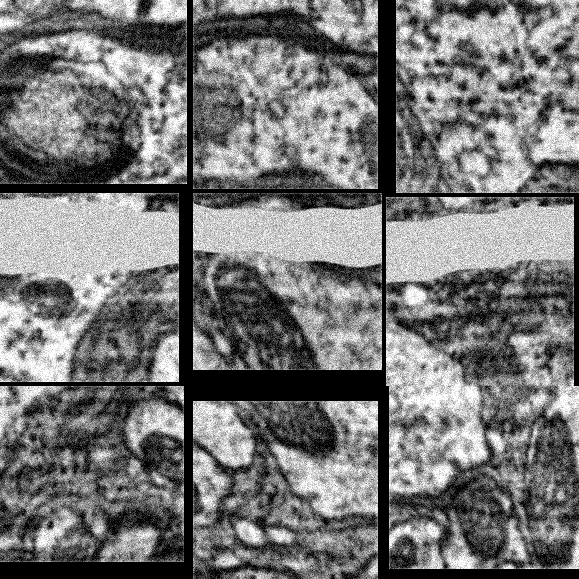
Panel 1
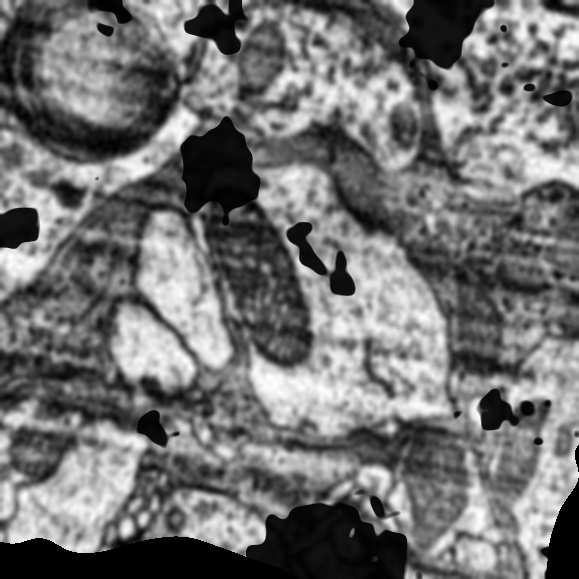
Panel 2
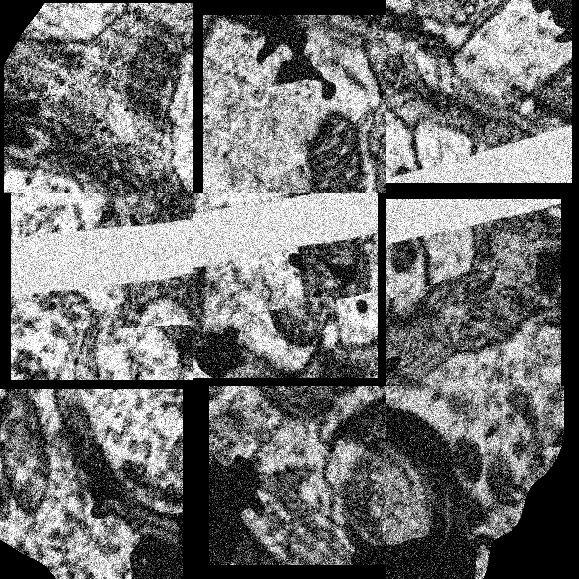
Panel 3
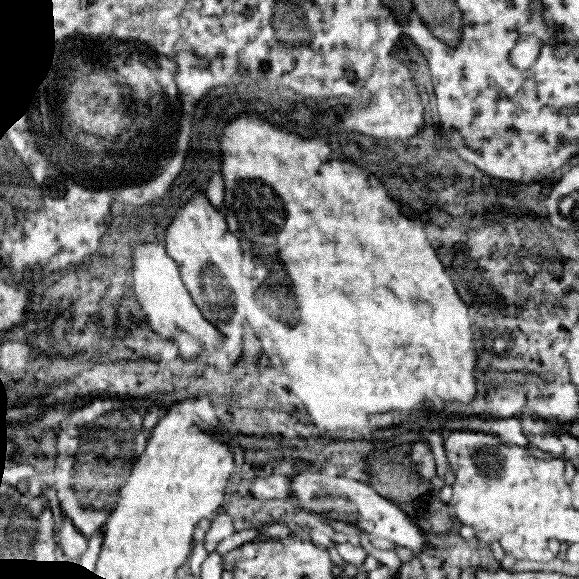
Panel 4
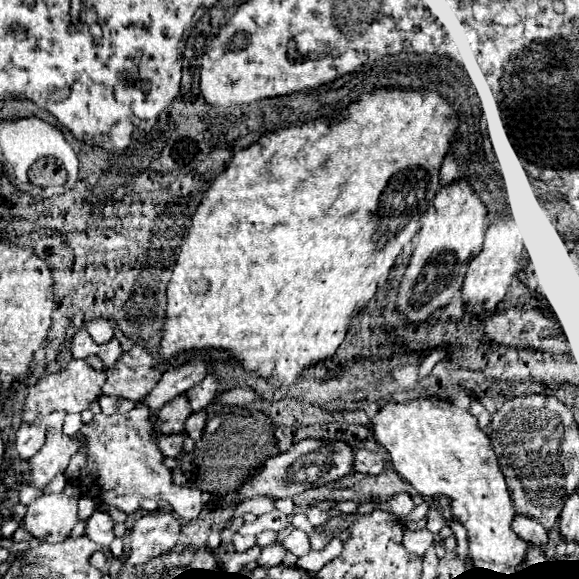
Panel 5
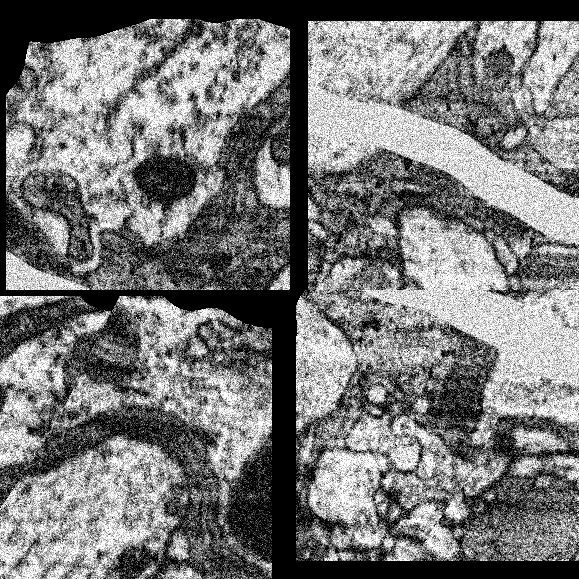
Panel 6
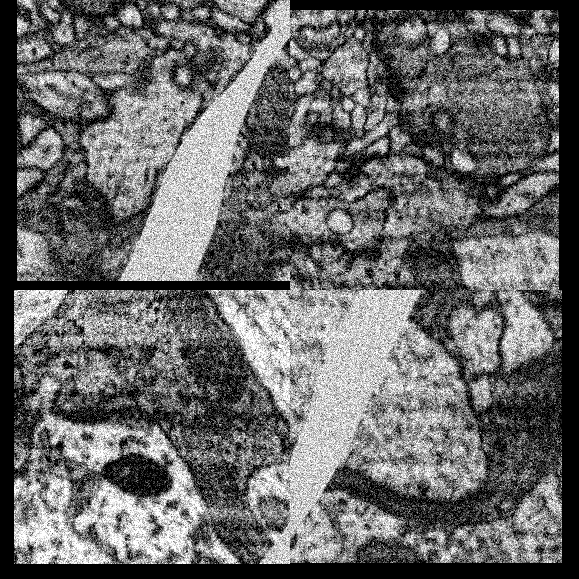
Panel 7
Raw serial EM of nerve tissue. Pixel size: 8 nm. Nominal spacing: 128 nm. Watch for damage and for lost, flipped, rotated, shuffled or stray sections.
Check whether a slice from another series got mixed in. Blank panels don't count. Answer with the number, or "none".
none

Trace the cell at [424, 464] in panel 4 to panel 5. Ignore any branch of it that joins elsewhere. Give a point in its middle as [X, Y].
[195, 426]

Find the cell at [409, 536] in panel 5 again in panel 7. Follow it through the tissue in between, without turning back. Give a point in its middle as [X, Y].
[277, 116]

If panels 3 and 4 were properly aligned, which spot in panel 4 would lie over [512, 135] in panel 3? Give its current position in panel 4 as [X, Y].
[148, 403]

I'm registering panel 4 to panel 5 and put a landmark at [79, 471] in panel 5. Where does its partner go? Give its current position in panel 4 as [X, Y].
[546, 495]

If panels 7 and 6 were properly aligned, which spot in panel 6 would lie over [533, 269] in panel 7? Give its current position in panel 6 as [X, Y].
[325, 81]

